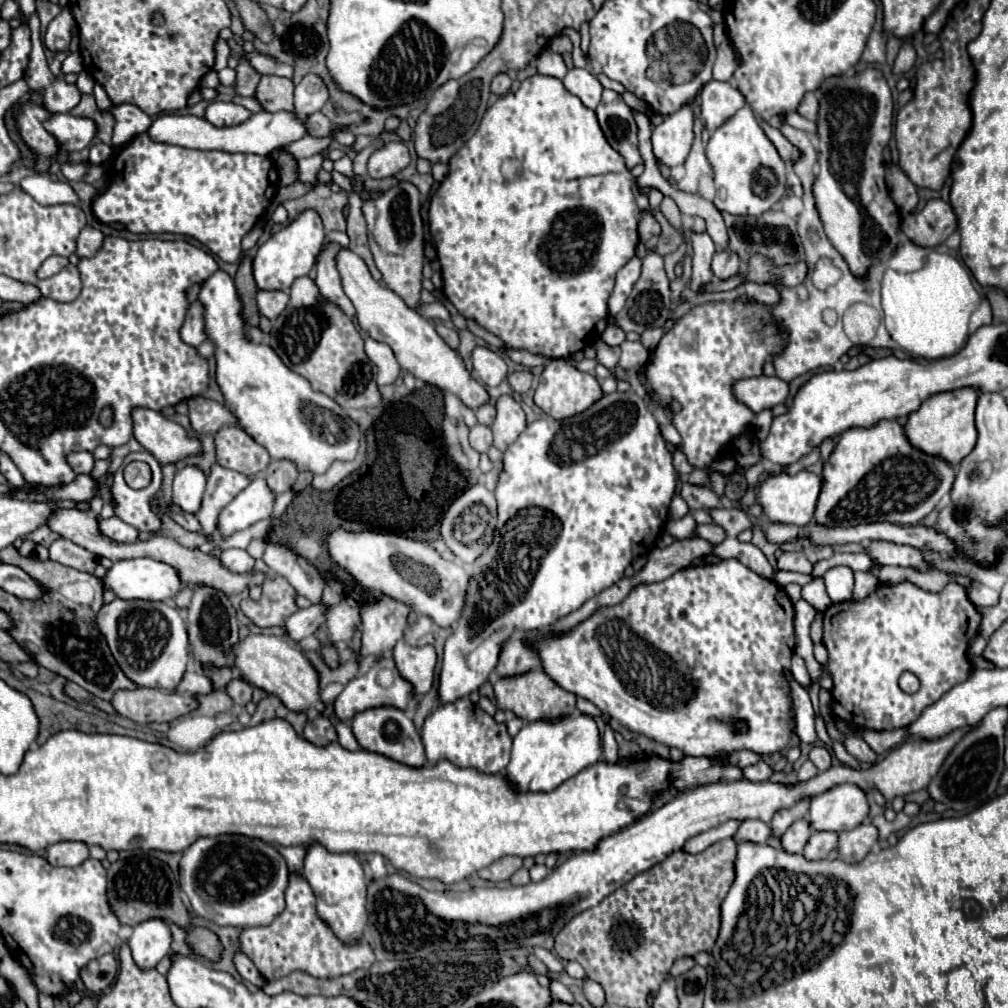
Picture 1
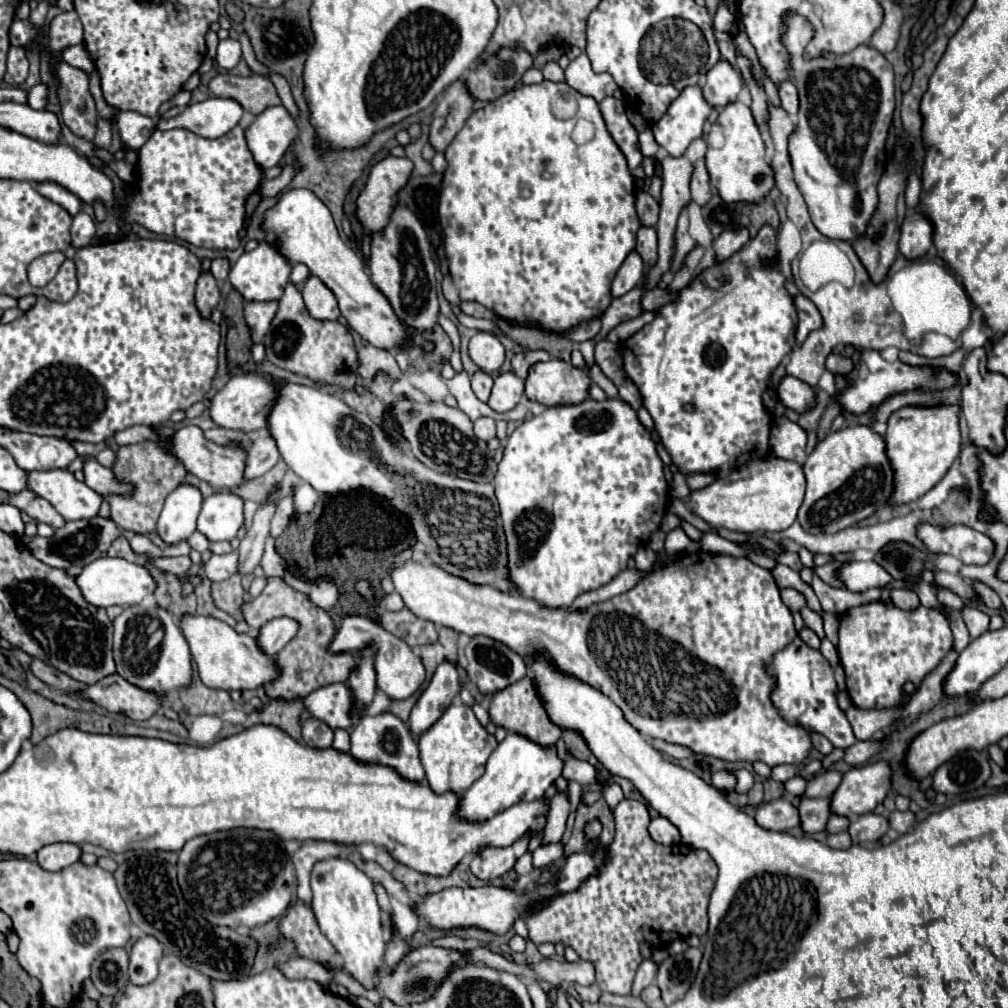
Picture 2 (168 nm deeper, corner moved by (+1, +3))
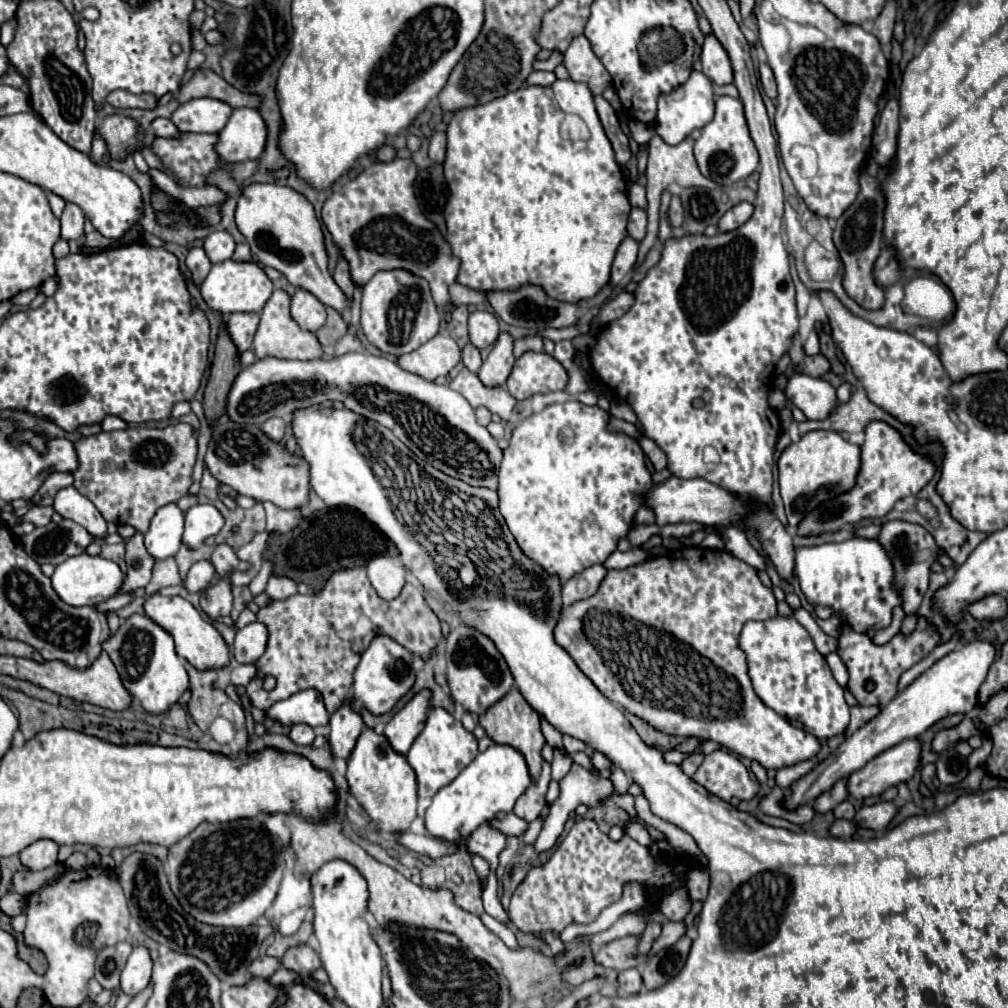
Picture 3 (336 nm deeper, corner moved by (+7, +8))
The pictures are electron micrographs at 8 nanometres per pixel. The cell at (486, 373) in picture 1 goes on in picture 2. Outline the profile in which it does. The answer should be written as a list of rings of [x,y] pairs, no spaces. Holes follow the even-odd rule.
[[[477,331],[469,341],[469,355],[475,365],[487,373],[495,373],[501,369],[505,361],[505,349],[497,335]]]

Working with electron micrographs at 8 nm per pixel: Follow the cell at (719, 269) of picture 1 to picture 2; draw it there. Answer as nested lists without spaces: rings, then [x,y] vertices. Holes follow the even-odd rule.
[[[741,227],[739,231],[723,231],[715,241],[713,241],[713,249],[715,249],[715,257],[717,259],[727,259],[727,255],[733,255],[735,251],[739,251],[739,247],[743,247],[743,243],[747,243],[749,231],[745,227]]]

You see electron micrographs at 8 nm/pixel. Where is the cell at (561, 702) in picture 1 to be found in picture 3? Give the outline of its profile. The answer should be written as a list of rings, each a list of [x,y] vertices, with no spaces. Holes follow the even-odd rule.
[[[517,688],[509,690],[509,694],[505,694],[505,698],[501,698],[501,702],[497,702],[497,706],[491,706],[485,714],[481,714],[481,716],[479,716],[479,724],[485,728],[487,736],[491,736],[493,742],[515,746],[515,748],[525,756],[531,776],[533,776],[533,778],[539,776],[541,764],[543,764],[541,750],[543,750],[543,746],[545,746],[545,736],[543,736],[543,732],[541,732],[539,714],[527,704],[527,700],[521,696],[521,692],[519,692]]]

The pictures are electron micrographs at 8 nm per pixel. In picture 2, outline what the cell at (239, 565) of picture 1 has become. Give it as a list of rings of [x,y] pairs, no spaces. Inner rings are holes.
[[[227,553],[227,555],[211,555],[211,559],[203,567],[205,577],[211,583],[229,579],[231,575],[237,573],[237,553]]]

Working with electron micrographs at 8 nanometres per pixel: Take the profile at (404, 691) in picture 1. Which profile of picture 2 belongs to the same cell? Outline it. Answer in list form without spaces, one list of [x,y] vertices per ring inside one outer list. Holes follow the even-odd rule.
[[[335,683],[321,687],[303,699],[305,709],[319,721],[327,723],[333,731],[353,727],[351,719],[351,695],[347,695],[347,683]]]

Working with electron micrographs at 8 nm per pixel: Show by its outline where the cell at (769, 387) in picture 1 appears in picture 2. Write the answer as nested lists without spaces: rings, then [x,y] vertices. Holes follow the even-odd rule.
[[[787,375],[781,381],[781,385],[777,389],[777,395],[779,395],[779,399],[783,401],[785,407],[789,407],[797,413],[805,413],[805,411],[813,409],[815,407],[815,397],[817,397],[815,389],[811,385],[803,383],[801,379],[791,377],[791,375]]]

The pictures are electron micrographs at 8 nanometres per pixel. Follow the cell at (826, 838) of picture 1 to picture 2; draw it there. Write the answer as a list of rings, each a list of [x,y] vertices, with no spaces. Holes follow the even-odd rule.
[[[831,815],[829,823],[827,823],[827,831],[829,833],[839,833],[839,831],[847,831],[849,829],[849,819],[841,817],[841,815]]]

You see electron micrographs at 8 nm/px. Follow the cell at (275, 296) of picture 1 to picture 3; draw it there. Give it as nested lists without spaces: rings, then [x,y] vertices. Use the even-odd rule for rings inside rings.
[[[229,314],[225,318],[227,330],[239,352],[245,352],[253,346],[253,334],[257,332],[259,314]]]

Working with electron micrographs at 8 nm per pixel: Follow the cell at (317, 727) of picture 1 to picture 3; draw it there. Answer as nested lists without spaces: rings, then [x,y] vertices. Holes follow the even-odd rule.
[[[295,724],[289,732],[289,738],[295,742],[295,744],[313,744],[315,740],[315,730],[311,726],[305,726],[305,724]]]

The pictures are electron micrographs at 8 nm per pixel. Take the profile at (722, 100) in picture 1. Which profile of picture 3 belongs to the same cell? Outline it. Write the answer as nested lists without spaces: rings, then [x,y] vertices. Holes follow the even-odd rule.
[[[713,34],[705,36],[705,44],[701,52],[701,72],[717,86],[733,84],[733,68],[729,56]]]

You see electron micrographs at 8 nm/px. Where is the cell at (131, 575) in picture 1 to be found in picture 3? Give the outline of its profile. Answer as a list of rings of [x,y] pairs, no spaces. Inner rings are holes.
[[[79,554],[73,556],[65,562],[61,562],[55,568],[55,574],[51,576],[53,588],[55,592],[71,606],[97,606],[113,596],[119,594],[123,582],[125,582],[125,574],[119,568],[117,562],[113,560],[105,560],[101,556],[89,556],[89,554]]]

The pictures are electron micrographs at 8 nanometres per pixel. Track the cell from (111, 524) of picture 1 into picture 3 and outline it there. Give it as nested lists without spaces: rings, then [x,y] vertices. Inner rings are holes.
[[[73,520],[49,522],[47,526],[39,526],[33,532],[21,536],[23,550],[39,564],[61,564],[67,558],[79,556],[91,542],[99,544],[117,544],[123,538],[119,534],[107,534],[105,538],[93,538],[81,524]]]

